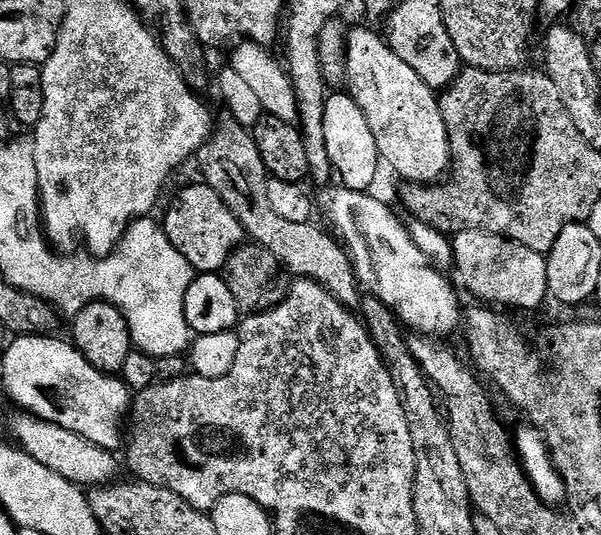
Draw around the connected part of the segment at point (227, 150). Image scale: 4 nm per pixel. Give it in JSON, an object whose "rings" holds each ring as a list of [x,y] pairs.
{"rings":[[[227,110],[219,113],[214,131],[208,140],[196,151],[194,164],[200,167],[199,179],[226,202],[226,206],[238,218],[245,233],[255,243],[261,244],[293,277],[313,280],[321,284],[328,293],[345,308],[359,309],[362,295],[361,285],[352,267],[352,257],[343,243],[331,231],[315,228],[315,223],[295,224],[274,214],[268,197],[269,175],[258,154],[251,131],[239,124]]]}

